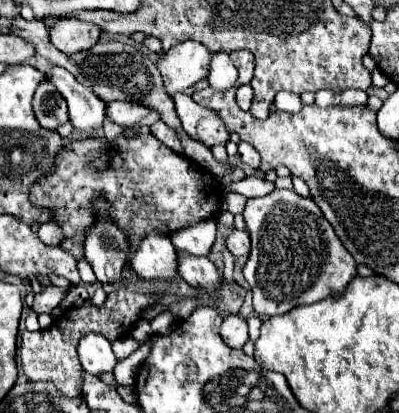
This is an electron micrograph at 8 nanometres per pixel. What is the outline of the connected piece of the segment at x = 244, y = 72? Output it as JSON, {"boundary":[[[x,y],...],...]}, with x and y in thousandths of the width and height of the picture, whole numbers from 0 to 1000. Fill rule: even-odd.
{"boundary":[[[599,119],[599,123],[584,123],[584,128],[579,128],[579,143],[584,143],[584,153],[589,153],[594,167],[599,167],[594,211],[629,201],[639,165],[639,140],[634,128],[619,123],[619,119]]]}

